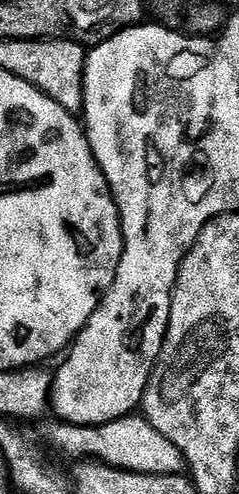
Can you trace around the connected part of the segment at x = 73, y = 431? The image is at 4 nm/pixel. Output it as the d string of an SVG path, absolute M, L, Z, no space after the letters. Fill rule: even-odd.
M131 415L121 417L115 421L109 421L103 425L68 425L57 423L50 425L46 429L46 437L50 440L50 445L54 449L59 449L62 453L67 453L73 459L93 459L103 461L105 465L111 465L117 469L127 469L133 473L177 473L181 474L184 469L182 452L166 439L152 423L148 423L141 415Z

